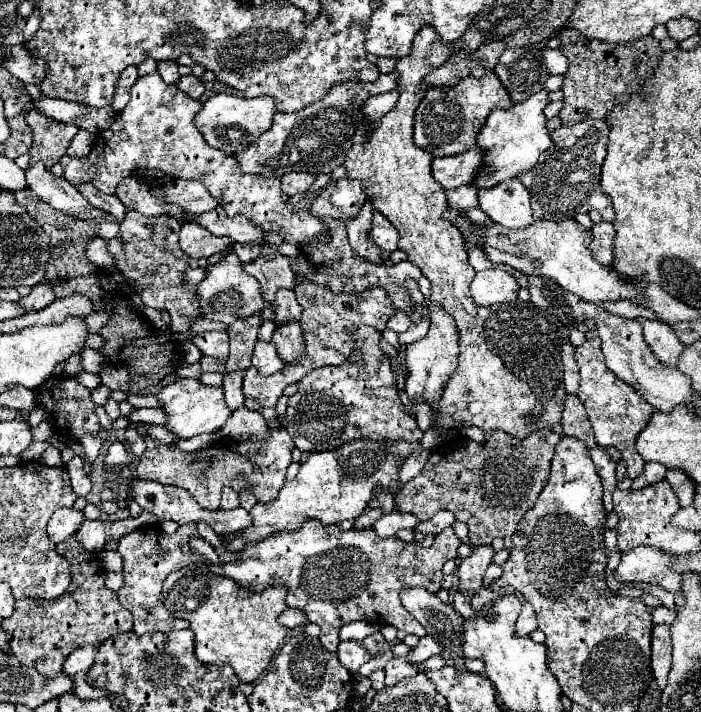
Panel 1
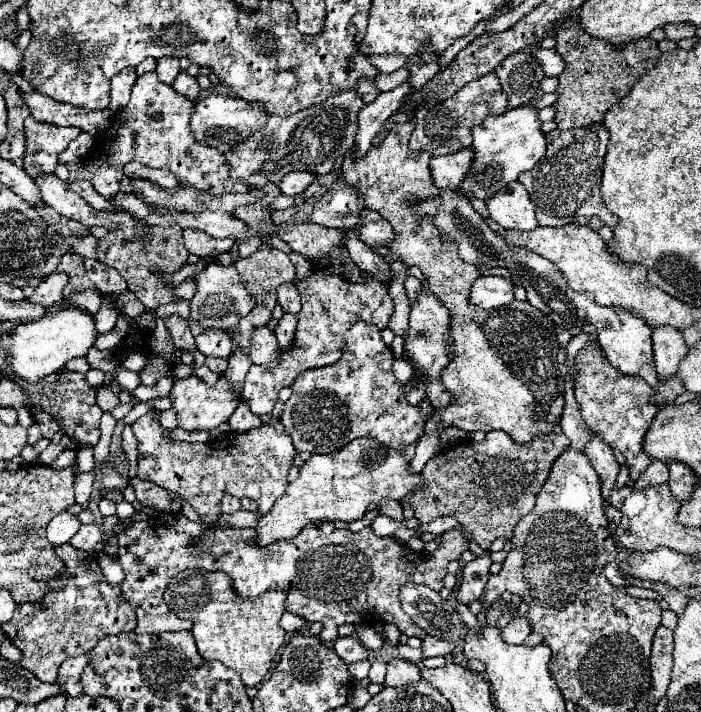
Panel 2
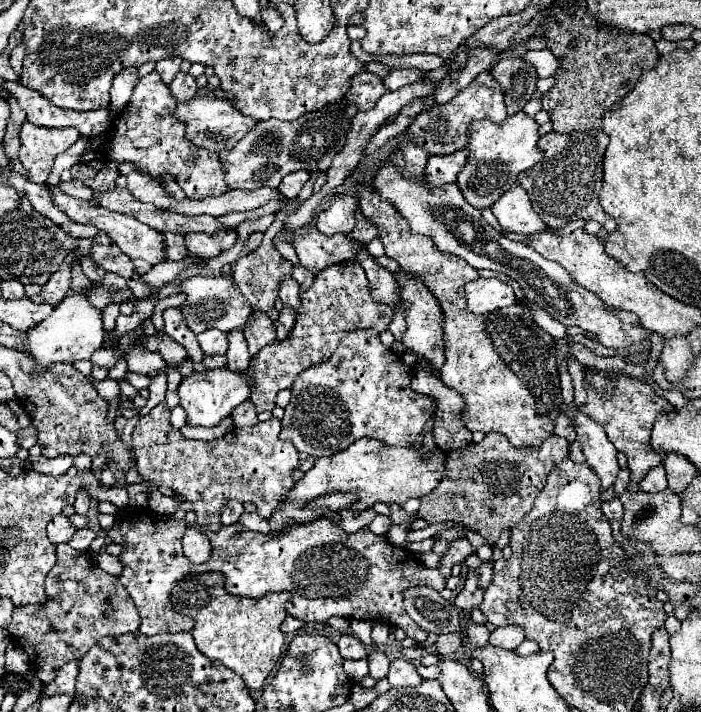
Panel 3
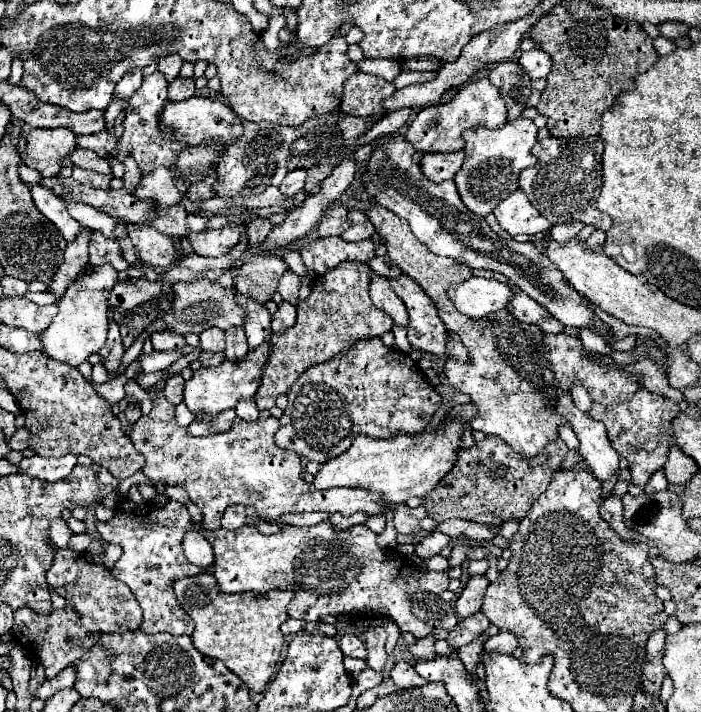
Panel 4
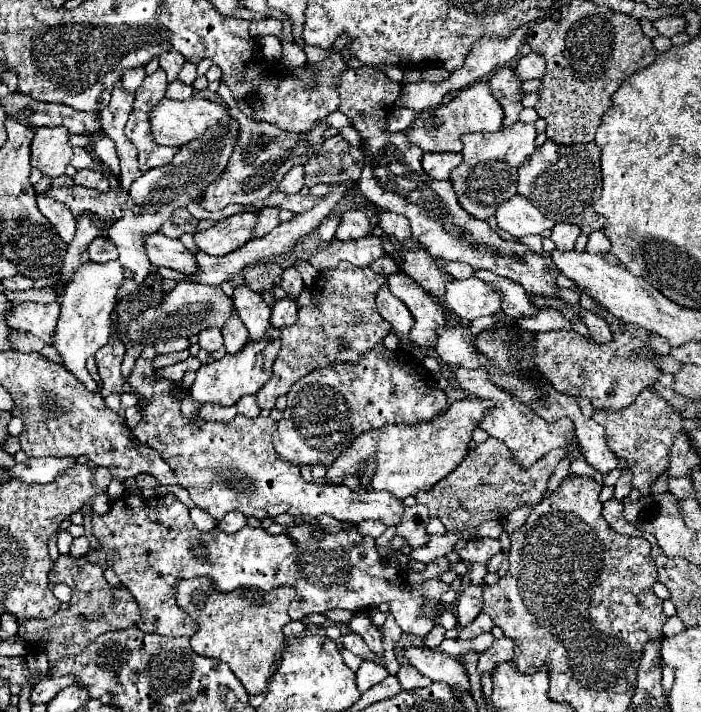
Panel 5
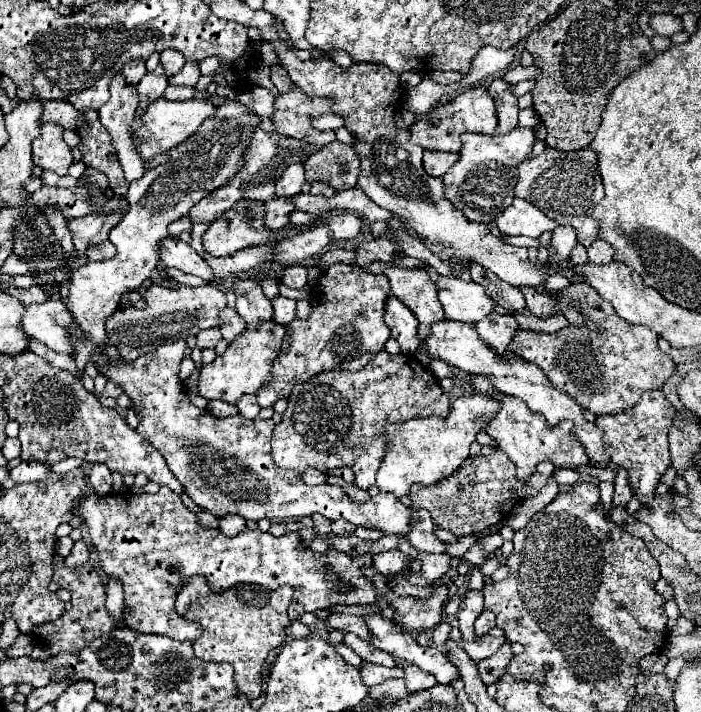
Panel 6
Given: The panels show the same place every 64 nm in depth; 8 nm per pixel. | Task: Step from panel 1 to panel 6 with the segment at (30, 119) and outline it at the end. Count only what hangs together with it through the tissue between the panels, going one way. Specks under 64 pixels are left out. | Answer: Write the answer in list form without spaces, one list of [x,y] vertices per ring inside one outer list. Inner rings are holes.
[[[46,122],[42,126],[42,136],[32,142],[32,160],[42,170],[52,170],[58,176],[66,176],[70,164],[74,162],[68,144],[62,140],[62,130],[58,124]]]

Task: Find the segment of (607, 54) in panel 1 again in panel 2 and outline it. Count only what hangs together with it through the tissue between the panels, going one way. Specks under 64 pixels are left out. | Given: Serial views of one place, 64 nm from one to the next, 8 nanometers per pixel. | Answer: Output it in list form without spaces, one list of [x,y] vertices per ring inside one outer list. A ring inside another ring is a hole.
[[[572,12],[570,16],[560,18],[560,22],[556,22],[554,40],[556,52],[566,62],[564,72],[558,76],[558,100],[554,102],[554,122],[558,130],[602,124],[604,114],[634,88],[642,74],[646,74],[650,68],[658,64],[658,58],[662,54],[658,50],[658,44],[648,36],[630,40],[622,46],[614,46],[606,40],[594,38],[588,32],[584,32],[584,28],[580,28],[578,12]]]

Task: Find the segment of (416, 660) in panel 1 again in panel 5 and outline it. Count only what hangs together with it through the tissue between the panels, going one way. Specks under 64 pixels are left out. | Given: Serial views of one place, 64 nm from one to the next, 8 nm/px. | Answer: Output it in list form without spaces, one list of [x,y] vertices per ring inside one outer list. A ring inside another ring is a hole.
[[[482,612],[468,628],[460,628],[460,636],[458,638],[462,638],[462,640],[470,640],[470,638],[476,638],[478,634],[484,634],[484,632],[490,632],[492,630],[492,626],[494,626],[494,622],[492,622],[492,618],[486,614],[486,612]]]

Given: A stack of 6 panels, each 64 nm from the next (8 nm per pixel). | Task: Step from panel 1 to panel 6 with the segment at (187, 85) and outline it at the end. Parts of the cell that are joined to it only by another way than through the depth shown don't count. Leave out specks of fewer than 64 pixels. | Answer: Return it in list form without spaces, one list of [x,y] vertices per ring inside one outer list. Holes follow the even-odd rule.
[[[168,86],[164,92],[166,100],[190,100],[194,96],[194,88],[188,86]]]

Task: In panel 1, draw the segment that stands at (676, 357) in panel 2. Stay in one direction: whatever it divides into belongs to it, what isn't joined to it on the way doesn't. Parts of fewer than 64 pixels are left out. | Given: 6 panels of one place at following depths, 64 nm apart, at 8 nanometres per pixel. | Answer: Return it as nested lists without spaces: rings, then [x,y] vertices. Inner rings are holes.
[[[638,318],[638,322],[644,328],[644,338],[650,344],[652,352],[656,354],[656,358],[662,364],[668,364],[670,368],[676,366],[676,360],[680,356],[680,352],[684,350],[684,344],[678,340],[678,336],[674,334],[674,330],[660,322],[660,320],[646,320],[646,318]]]

